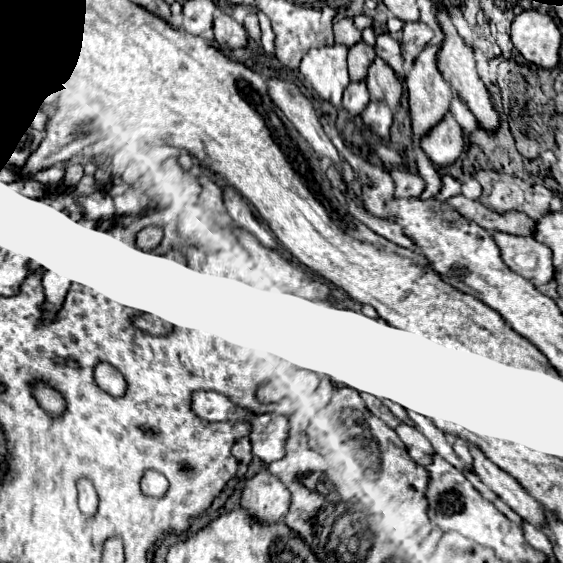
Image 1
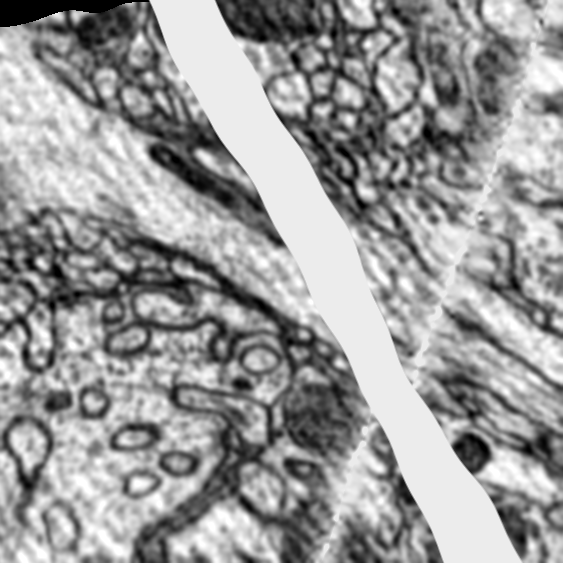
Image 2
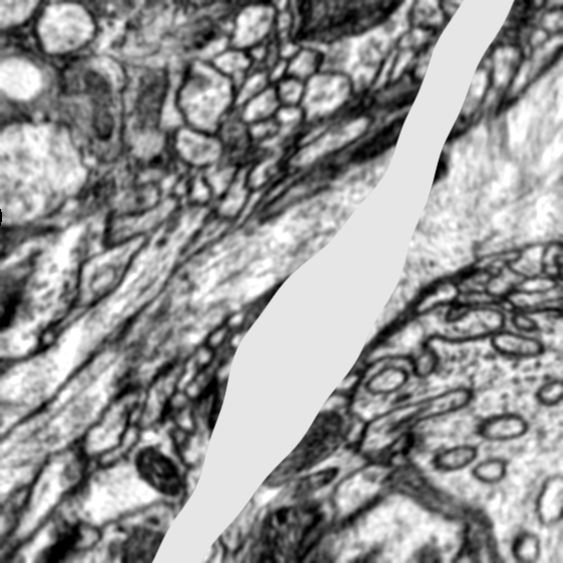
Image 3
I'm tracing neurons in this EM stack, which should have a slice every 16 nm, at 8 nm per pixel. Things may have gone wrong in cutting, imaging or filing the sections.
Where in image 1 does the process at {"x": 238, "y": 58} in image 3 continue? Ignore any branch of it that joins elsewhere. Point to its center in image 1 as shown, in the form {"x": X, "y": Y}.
{"x": 419, "y": 33}

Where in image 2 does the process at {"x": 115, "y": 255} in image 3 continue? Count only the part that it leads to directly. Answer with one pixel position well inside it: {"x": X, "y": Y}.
{"x": 485, "y": 259}

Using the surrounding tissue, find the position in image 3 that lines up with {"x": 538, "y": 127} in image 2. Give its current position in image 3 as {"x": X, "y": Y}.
{"x": 44, "y": 142}

